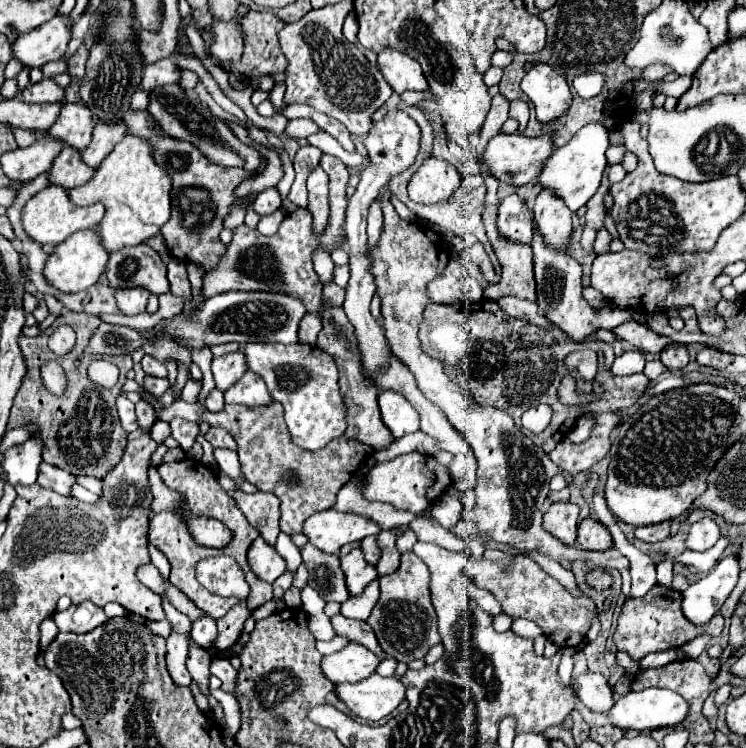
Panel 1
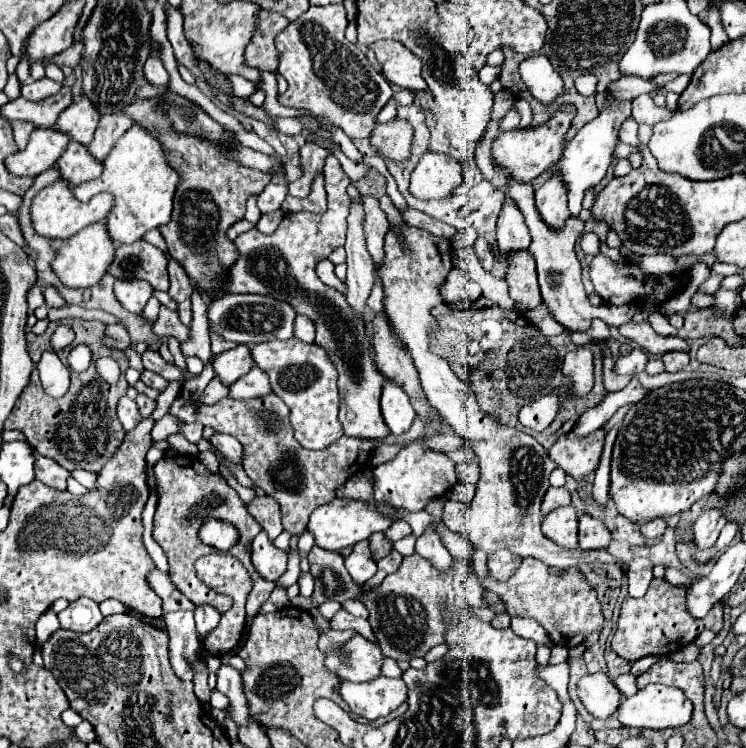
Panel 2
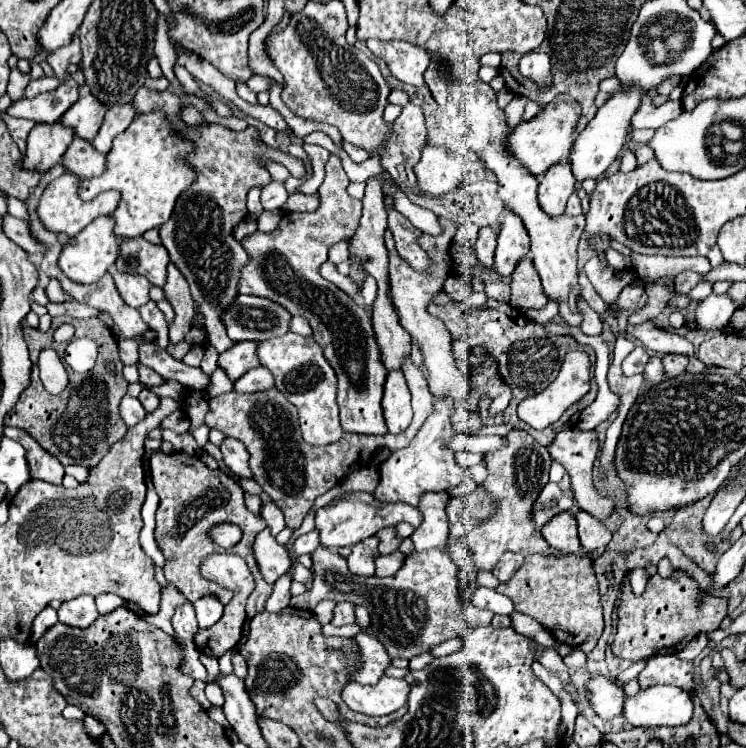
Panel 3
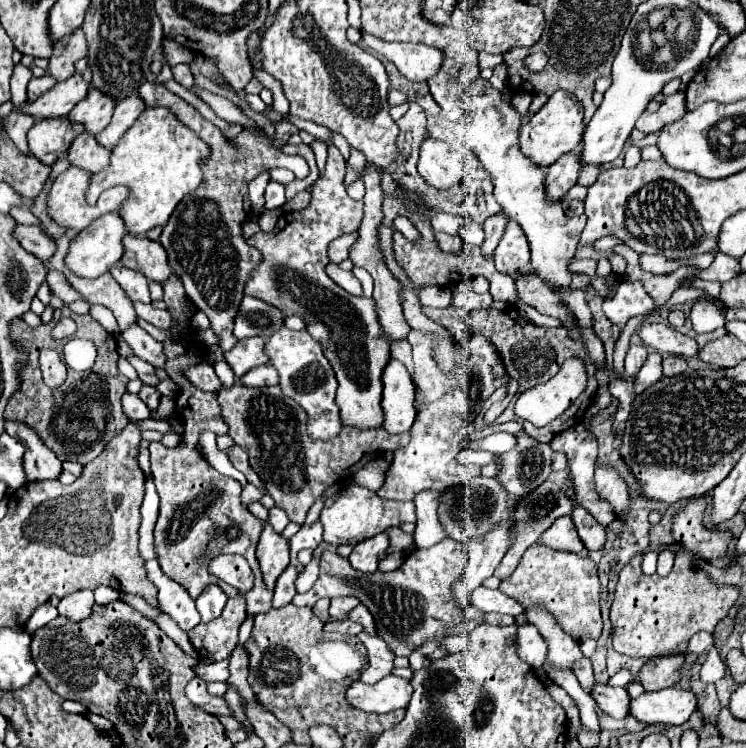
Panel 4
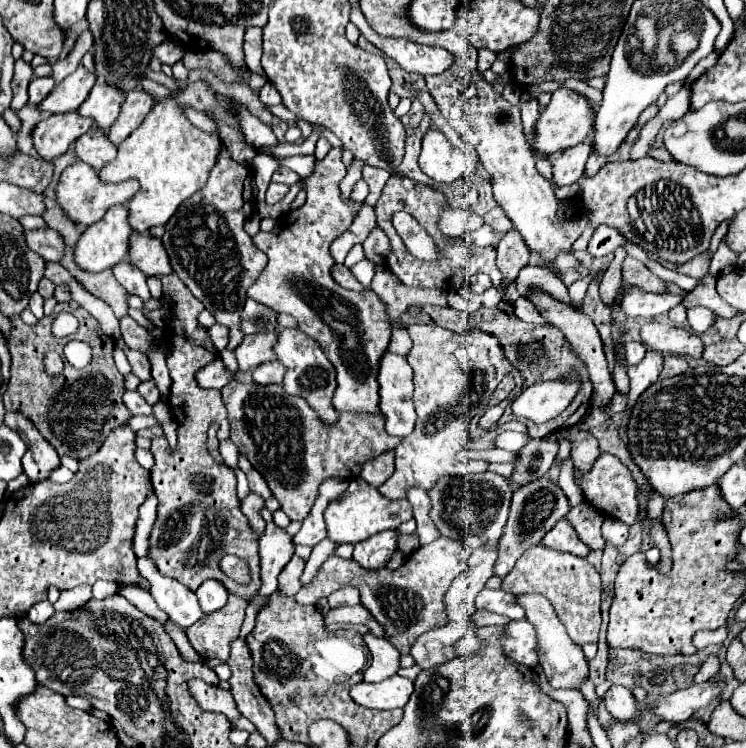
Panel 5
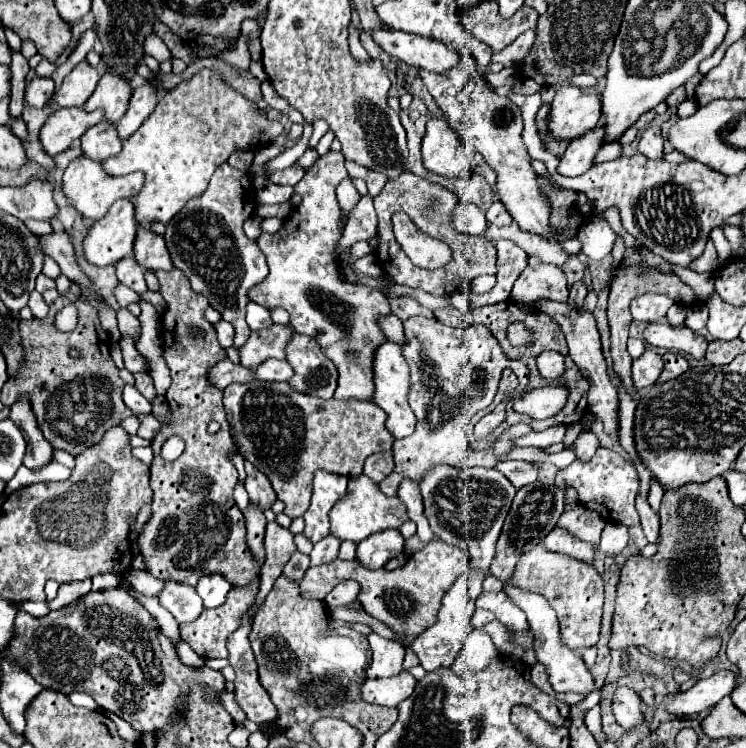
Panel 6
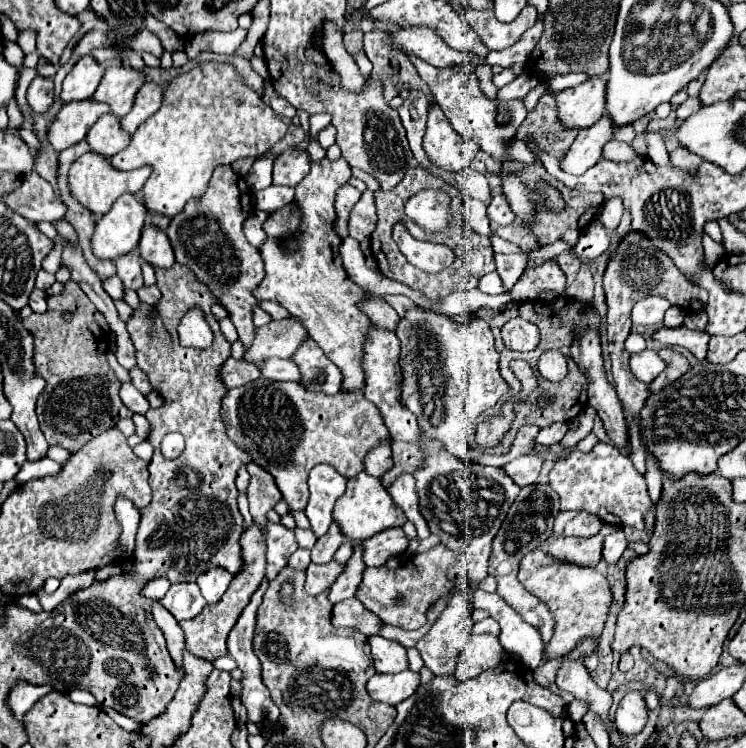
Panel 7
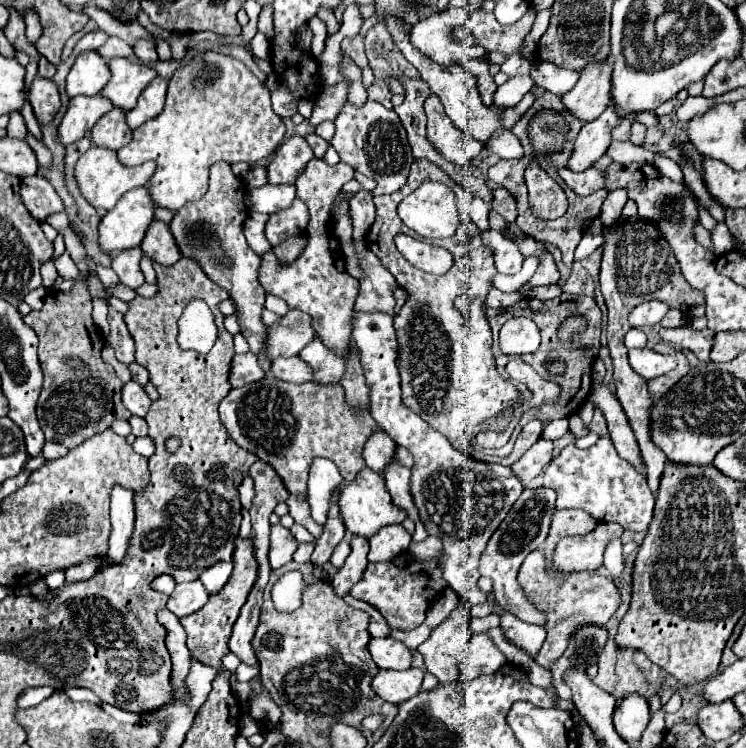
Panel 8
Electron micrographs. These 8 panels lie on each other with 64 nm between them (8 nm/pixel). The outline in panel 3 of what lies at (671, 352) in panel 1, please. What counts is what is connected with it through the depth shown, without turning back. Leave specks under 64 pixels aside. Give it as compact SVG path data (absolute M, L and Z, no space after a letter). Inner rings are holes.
M666 354L666 356L662 358L662 362L664 362L664 372L666 372L666 376L678 376L678 374L682 374L682 372L686 370L686 366L688 366L688 358L682 356L682 354Z

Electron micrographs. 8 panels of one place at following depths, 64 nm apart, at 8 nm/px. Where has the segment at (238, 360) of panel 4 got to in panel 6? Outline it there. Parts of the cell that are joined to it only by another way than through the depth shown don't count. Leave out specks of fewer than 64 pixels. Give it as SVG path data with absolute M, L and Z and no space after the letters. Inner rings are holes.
M274 324L260 332L252 332L244 346L240 346L240 364L256 368L268 358L284 358L284 348L292 336L290 326Z

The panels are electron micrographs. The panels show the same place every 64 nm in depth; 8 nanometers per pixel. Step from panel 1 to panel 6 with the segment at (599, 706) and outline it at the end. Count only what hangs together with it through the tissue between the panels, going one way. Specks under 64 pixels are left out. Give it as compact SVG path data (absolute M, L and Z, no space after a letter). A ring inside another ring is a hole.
M620 686L614 696L612 696L612 712L616 716L616 722L622 726L622 728L632 728L636 724L640 724L644 720L642 712L640 712L640 696L626 688L626 686Z

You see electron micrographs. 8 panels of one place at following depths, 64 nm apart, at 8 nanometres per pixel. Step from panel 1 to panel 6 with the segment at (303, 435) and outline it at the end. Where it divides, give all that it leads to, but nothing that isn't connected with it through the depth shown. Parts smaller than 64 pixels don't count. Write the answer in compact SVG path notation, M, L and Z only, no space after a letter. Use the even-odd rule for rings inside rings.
M294 332L286 350L286 362L294 368L290 388L316 398L332 398L338 372L312 336Z

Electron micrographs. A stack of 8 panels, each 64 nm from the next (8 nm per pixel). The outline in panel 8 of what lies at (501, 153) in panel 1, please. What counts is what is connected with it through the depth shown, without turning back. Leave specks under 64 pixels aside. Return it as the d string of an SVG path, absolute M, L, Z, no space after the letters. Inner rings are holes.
M610 62L586 66L578 84L562 96L564 108L584 124L596 120L610 104L610 76Z

